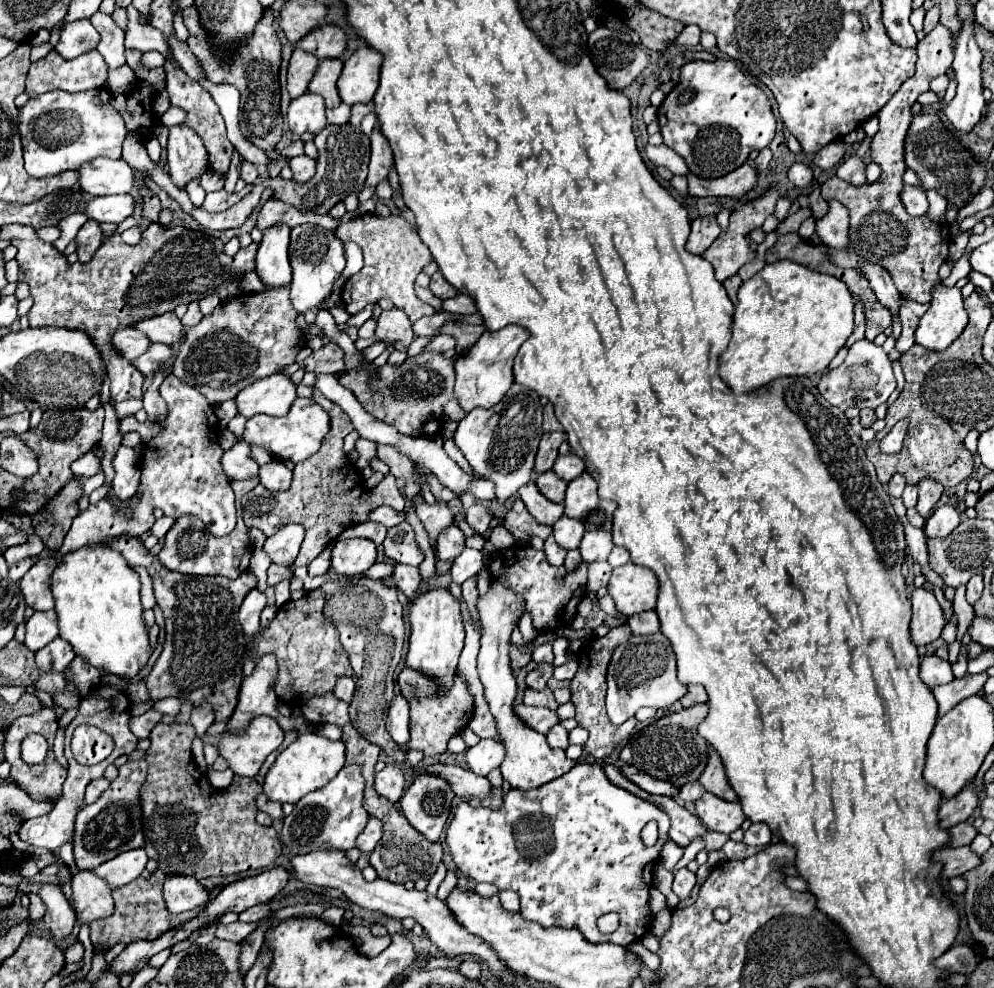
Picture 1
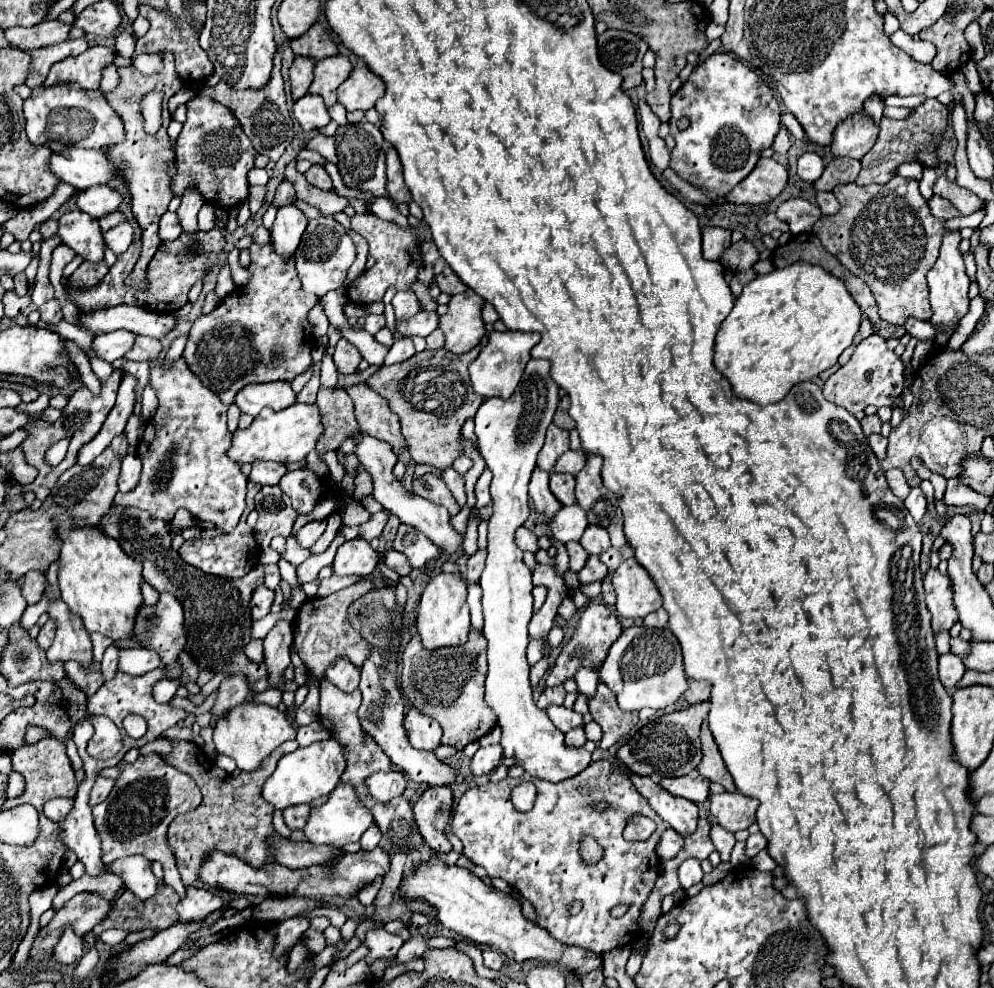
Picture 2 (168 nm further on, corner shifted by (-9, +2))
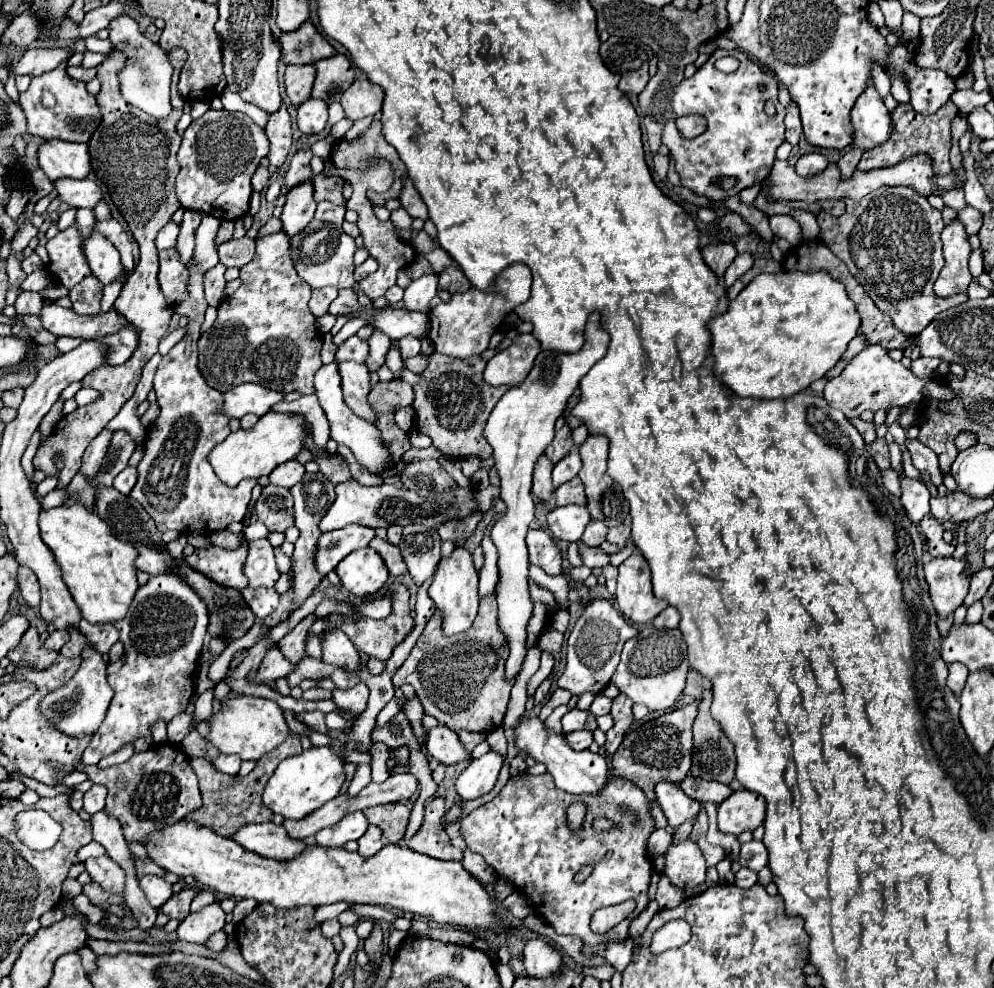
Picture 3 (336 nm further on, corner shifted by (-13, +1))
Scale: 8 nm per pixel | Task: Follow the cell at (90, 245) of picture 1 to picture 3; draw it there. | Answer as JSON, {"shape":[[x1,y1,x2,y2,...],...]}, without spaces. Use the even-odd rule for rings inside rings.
{"shape":[[94,275,82,279,68,293,68,297,72,301,72,309,80,315,96,315,100,311,102,289,104,289,104,285,100,285,100,281]]}

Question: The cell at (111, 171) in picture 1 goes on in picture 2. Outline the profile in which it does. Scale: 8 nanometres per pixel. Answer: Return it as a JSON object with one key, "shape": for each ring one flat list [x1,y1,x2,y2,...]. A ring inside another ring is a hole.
{"shape":[[66,148,64,152,52,152,48,166,56,178,72,184,76,190,84,190,94,184,106,184,118,172,104,150,84,148]]}

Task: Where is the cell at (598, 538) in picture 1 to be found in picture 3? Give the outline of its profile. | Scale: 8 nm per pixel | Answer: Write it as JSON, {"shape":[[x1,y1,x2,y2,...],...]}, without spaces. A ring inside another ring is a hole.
{"shape":[[592,519,586,525,586,531,582,535,582,543,588,545,588,547,600,547,606,541,606,533,608,533,608,527,602,521]]}

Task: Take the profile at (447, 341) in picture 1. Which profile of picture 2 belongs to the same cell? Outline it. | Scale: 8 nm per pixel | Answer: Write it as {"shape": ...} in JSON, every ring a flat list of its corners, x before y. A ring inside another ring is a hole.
{"shape":[[466,290,456,294,448,302,448,312,440,316,440,330,444,332,444,348,454,354,462,354,480,344,484,336,484,320,482,320,484,300]]}

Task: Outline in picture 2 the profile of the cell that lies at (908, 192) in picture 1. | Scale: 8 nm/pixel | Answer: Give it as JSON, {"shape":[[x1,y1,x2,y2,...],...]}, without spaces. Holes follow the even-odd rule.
{"shape":[[934,196,930,202,928,202,932,214,936,218,944,218,944,220,950,220,950,218,958,218,960,212,956,212,956,208,952,204,948,204,948,200,940,198,940,196]]}

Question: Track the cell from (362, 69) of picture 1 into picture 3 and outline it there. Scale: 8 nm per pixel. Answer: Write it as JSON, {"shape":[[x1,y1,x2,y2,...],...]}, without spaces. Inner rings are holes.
{"shape":[[356,79,344,93,342,93,342,107,348,119,356,121,380,111,384,99,384,89,380,85,370,83,368,79]]}

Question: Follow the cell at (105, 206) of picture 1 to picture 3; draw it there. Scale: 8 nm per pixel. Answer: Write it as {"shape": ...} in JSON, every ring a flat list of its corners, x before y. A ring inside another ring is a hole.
{"shape":[[60,179,60,181,54,181,54,187,60,199,76,209,94,209,102,199,100,187,90,179,84,179,84,181]]}

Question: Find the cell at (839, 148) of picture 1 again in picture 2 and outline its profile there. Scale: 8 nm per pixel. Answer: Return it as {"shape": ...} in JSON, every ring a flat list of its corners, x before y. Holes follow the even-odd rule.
{"shape":[[860,110,856,112,856,116,848,116,848,120,842,120,836,126,832,154,860,160,874,146,878,132,880,130,874,124,874,120,864,110]]}

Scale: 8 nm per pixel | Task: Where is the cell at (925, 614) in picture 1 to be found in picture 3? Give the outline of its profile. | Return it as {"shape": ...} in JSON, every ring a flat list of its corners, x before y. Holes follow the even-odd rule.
{"shape":[[944,557,932,559,924,565,930,597,940,619,946,619,964,603,970,585,970,581,964,581,964,561,966,557]]}

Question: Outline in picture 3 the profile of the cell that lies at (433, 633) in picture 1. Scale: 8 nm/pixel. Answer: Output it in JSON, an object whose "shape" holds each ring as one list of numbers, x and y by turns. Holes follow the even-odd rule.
{"shape":[[456,547,456,551,448,559,442,559,438,563,428,595,434,601,436,609,442,613,444,635,458,635,472,627,472,621,478,613,478,571,472,565,470,551,466,551,464,547]]}

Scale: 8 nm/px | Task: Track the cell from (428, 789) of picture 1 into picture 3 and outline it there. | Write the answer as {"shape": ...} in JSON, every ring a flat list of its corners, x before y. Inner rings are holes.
{"shape":[[434,797,434,799,430,799,430,801,426,803,424,823,422,823,420,831,414,835,414,839,406,841,406,845,408,845,412,851,424,853,424,855,430,855,430,857,436,857,436,859,462,861,462,851,458,851,458,849,450,843,450,837,448,837,446,831,444,831,444,813,446,813,446,801,444,801,444,797]]}

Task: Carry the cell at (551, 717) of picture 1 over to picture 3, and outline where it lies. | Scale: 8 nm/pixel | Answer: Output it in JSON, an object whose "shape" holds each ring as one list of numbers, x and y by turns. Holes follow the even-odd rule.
{"shape":[[572,709,562,717,562,729,564,729,564,733,572,733,576,729,594,731,596,729,596,717,590,711]]}

